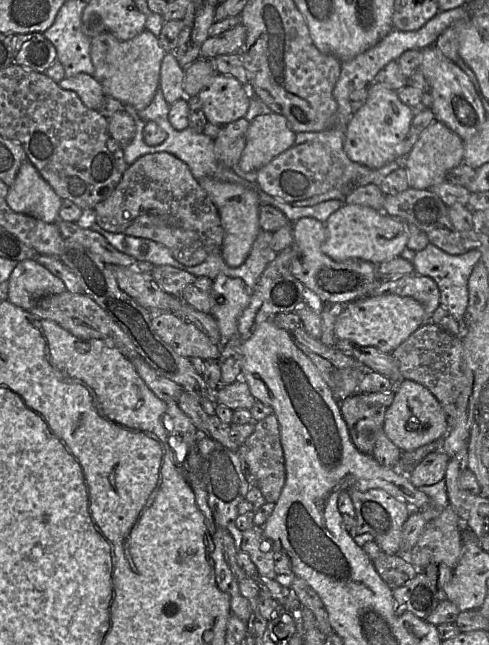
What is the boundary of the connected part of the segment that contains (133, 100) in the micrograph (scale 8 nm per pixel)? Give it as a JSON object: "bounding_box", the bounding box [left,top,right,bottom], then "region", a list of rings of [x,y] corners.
{"bounding_box":[91,30,166,111],"region":[[[148,30],[127,41],[120,41],[110,32],[103,32],[91,39],[95,79],[106,96],[117,99],[123,105],[131,105],[136,111],[148,107],[160,88],[160,69],[166,54],[158,37]]]}

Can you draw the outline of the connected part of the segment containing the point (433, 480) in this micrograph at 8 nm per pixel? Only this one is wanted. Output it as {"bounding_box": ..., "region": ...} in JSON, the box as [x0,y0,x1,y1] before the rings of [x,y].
{"bounding_box":[407,451,451,488],"region":[[[434,451],[427,455],[416,467],[407,474],[416,488],[431,486],[445,480],[446,470],[451,460],[445,452]]]}

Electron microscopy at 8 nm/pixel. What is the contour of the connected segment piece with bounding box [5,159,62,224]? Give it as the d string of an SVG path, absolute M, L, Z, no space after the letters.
M28 159L19 168L5 199L14 212L46 223L57 224L59 221L62 199Z

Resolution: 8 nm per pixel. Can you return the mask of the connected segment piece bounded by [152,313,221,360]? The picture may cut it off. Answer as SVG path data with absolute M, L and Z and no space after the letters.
M157 313L152 317L152 325L159 337L170 345L179 355L186 358L198 357L203 360L218 360L221 347L213 344L195 325L177 317L174 313Z

